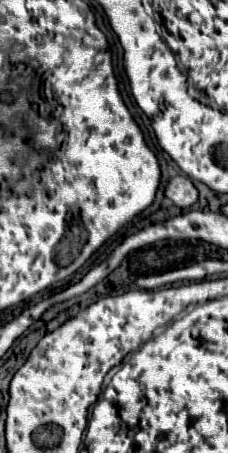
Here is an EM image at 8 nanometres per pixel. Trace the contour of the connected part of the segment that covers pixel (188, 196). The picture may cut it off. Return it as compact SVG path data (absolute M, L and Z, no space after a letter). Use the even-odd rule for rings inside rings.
M173 176L165 186L165 196L179 208L191 208L197 202L197 188L187 176Z

